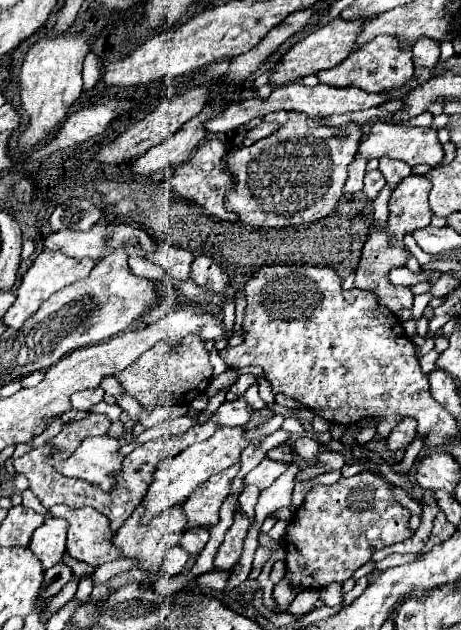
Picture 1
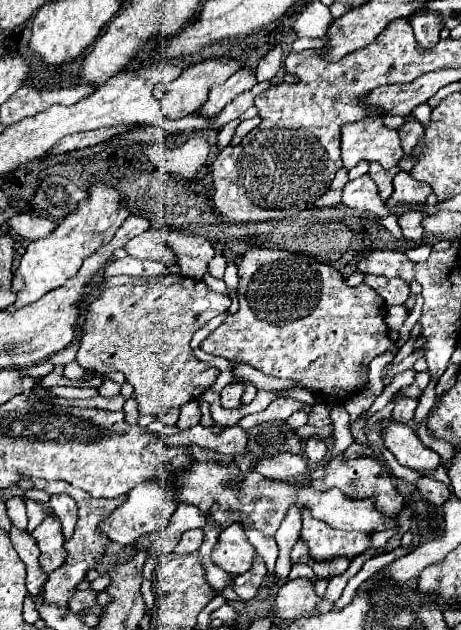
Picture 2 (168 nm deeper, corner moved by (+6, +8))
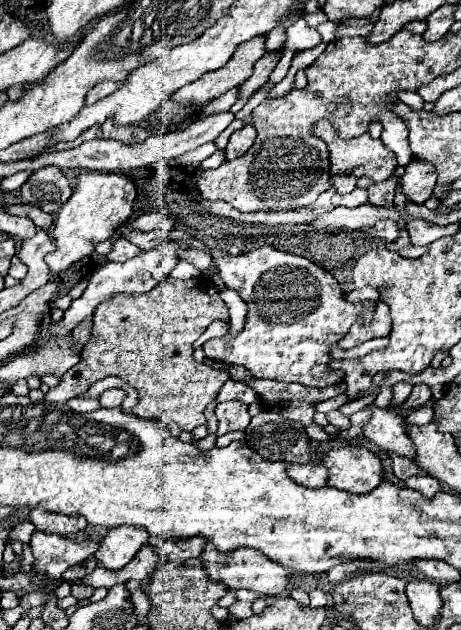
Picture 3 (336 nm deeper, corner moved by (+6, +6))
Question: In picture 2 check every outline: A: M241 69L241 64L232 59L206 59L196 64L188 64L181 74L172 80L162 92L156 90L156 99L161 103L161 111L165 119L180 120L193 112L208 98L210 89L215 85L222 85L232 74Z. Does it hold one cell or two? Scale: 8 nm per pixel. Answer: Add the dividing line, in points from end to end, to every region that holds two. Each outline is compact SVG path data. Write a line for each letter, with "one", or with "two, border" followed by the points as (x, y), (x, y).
A: one

